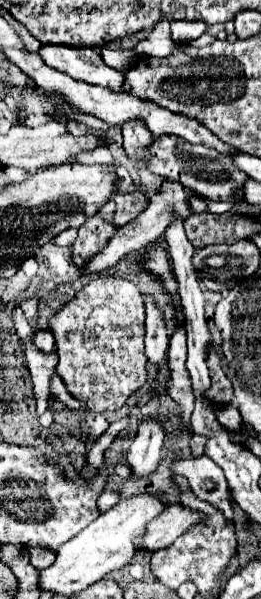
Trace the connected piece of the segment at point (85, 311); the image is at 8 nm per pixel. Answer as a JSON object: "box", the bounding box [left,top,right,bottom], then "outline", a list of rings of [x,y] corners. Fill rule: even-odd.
{"box":[49,275,147,413],"outline":[[[103,275],[89,285],[85,285],[71,303],[67,303],[55,317],[49,321],[49,331],[55,335],[57,345],[57,375],[67,385],[67,391],[85,401],[87,407],[95,413],[103,411],[117,411],[125,405],[127,397],[135,393],[147,381],[147,357],[145,357],[145,309],[143,309],[143,295],[127,279]]]}

